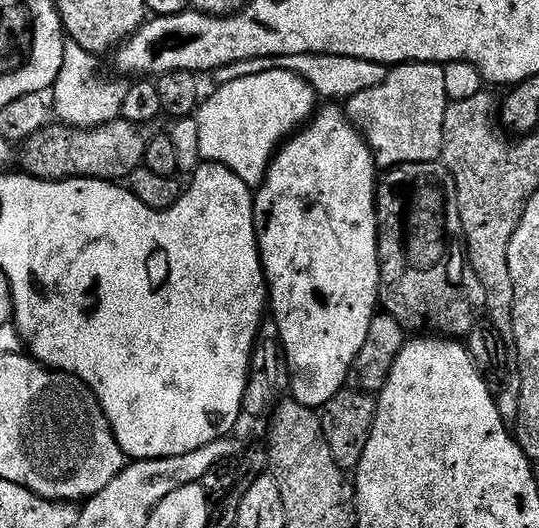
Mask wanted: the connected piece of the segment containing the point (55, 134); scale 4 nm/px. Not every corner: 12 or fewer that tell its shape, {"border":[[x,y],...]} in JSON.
{"border":[[116,119],[25,140],[35,179],[128,180],[151,135]]}

